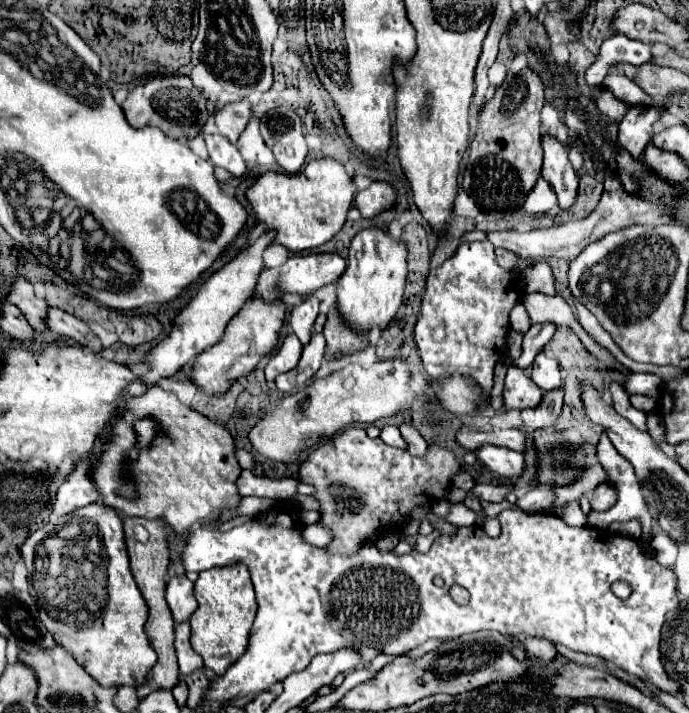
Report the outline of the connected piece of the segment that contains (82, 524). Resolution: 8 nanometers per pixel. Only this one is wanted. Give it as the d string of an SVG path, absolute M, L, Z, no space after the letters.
M103 438L97 440L93 454L85 456L59 486L51 514L63 518L55 518L31 534L21 554L29 570L31 596L37 602L39 618L55 642L67 648L101 686L139 688L157 656L145 632L147 604L129 570L121 518L113 510L103 512L93 504L99 492L93 488L89 472L101 444Z

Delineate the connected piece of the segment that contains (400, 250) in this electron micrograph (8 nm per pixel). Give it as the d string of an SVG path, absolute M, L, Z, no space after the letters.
M377 226L365 228L351 240L347 268L341 276L341 280L337 282L339 312L343 314L345 322L357 330L371 330L373 326L385 328L403 302L405 280L407 280L407 246L405 246L405 242L399 238L391 238L387 234L387 230L383 230L383 228L377 228Z

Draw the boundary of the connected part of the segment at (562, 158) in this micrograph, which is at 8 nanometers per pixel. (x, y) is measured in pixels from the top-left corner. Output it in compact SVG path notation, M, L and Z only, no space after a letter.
M549 134L543 136L543 170L541 176L553 186L559 206L571 208L577 200L579 176L575 174L569 156L567 144Z

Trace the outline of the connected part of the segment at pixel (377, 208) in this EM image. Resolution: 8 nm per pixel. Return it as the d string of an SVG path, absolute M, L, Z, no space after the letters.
M373 182L369 188L357 192L355 208L361 212L363 218L373 218L391 208L395 200L395 188L385 182Z

